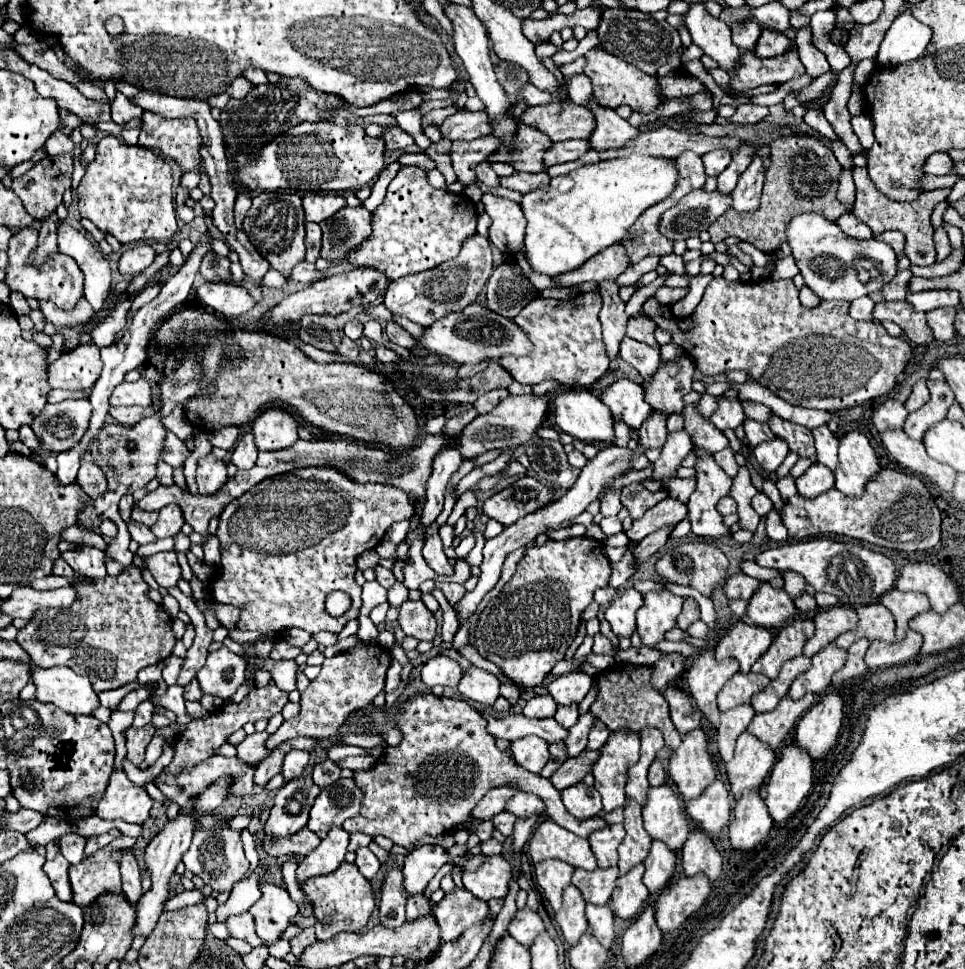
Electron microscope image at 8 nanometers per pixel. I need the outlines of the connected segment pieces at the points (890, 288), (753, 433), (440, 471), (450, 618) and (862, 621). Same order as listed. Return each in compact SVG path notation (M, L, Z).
M899 270L897 276L889 284L885 284L885 288L881 290L885 300L895 300L895 302L907 300L907 284L911 278L913 278L911 270Z
M747 418L743 422L743 426L745 426L745 438L747 438L747 442L749 442L751 448L755 448L761 442L767 442L767 440L775 438L775 434L769 430L767 424L759 424L759 422Z
M447 444L447 448L443 452L439 452L439 456L435 456L433 472L427 482L427 502L425 502L423 516L421 516L425 528L439 516L439 512L443 508L445 486L447 486L451 474L461 466L461 462L463 462L463 458L459 456L457 444Z
M434 588L432 591L433 596L439 602L440 608L443 611L443 623L441 628L441 639L444 642L451 642L458 629L458 621L454 608L449 606L447 599L443 592L438 588Z
M871 604L871 606L859 606L857 608L859 614L859 626L851 632L841 634L835 644L839 644L839 648L847 650L851 648L851 644L855 640L867 638L867 640L883 640L883 642L895 642L895 622L893 616L887 608L883 608L883 604Z

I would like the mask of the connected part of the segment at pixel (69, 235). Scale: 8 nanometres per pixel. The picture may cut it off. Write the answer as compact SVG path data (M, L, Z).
M67 224L59 228L59 252L71 256L85 274L85 300L95 312L103 312L111 300L111 266L99 252L97 244Z

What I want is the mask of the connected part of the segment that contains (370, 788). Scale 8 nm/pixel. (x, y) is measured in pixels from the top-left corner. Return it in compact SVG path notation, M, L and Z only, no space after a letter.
M415 694L401 708L397 708L397 722L399 730L403 732L403 742L397 748L387 748L369 772L355 772L355 782L365 790L365 800L361 812L343 824L343 830L347 830L349 834L361 832L371 838L381 834L391 838L393 844L413 852L415 842L423 836L443 836L455 830L459 824L471 820L471 812L479 804L479 800L491 788L505 784L517 784L521 790L537 794L545 802L549 818L577 836L589 838L591 832L607 826L607 822L599 816L589 820L577 820L569 812L565 812L565 806L561 804L561 792L551 784L551 780L519 768L505 752L501 752L495 746L495 738L487 732L487 720L465 700L437 698L433 694Z

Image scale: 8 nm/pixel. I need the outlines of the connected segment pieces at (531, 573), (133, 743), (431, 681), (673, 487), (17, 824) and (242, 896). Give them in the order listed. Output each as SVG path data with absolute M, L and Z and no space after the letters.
M587 536L569 538L561 542L549 540L545 546L527 550L525 556L519 560L513 578L479 614L473 646L483 658L495 662L513 682L527 688L539 686L547 678L551 668L565 658L565 652L577 634L583 610L593 602L595 590L609 586L609 576L611 566L603 556L603 544Z
M143 726L143 728L129 728L127 730L127 760L139 766L145 758L145 748L151 742L155 734L153 726Z
M445 656L431 658L421 670L421 680L427 688L433 688L437 684L457 688L461 680L461 666L455 660L445 658Z
M675 478L669 482L669 496L687 504L691 492L695 490L695 478Z
M21 808L17 814L9 814L5 818L5 822L7 822L7 824L3 824L5 830L17 830L21 834L27 834L29 830L37 828L43 822L43 814L29 810L29 808Z
M259 864L251 872L251 876L239 880L235 884L235 888L231 890L229 900L217 908L217 912L215 912L217 922L227 922L227 916L235 916L235 914L249 912L251 904L255 904L255 900L259 900L259 896L261 896L259 884L263 880L267 880L267 876L269 876L269 870L263 864Z

